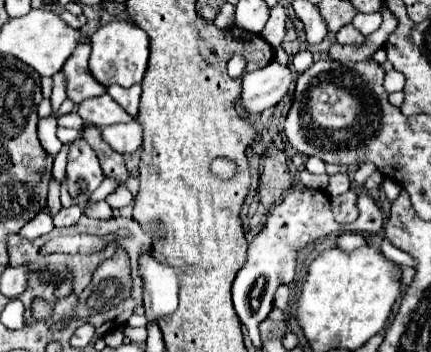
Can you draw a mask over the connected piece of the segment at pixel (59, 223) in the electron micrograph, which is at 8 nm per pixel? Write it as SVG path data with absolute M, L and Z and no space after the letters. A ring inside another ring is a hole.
M71 205L71 207L63 207L55 217L53 217L53 225L57 229L65 229L65 227L73 227L81 217L81 209L77 205Z

